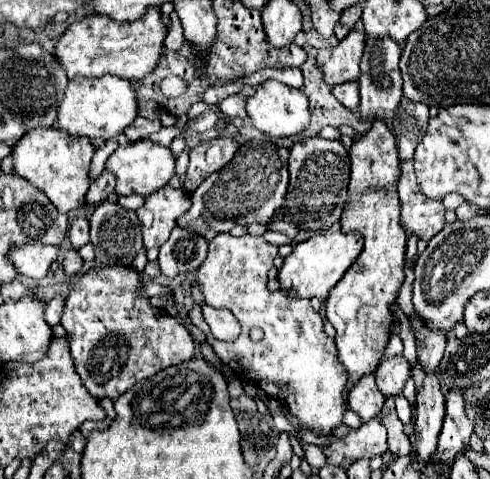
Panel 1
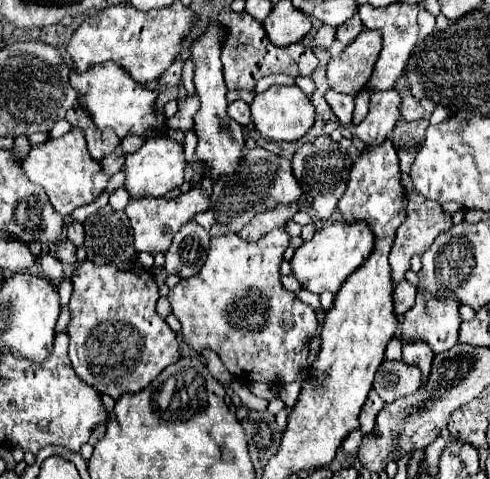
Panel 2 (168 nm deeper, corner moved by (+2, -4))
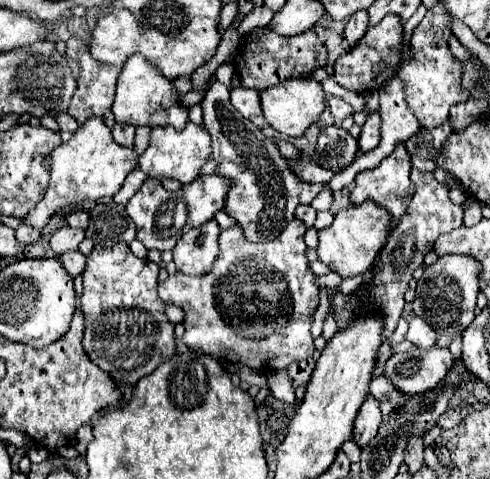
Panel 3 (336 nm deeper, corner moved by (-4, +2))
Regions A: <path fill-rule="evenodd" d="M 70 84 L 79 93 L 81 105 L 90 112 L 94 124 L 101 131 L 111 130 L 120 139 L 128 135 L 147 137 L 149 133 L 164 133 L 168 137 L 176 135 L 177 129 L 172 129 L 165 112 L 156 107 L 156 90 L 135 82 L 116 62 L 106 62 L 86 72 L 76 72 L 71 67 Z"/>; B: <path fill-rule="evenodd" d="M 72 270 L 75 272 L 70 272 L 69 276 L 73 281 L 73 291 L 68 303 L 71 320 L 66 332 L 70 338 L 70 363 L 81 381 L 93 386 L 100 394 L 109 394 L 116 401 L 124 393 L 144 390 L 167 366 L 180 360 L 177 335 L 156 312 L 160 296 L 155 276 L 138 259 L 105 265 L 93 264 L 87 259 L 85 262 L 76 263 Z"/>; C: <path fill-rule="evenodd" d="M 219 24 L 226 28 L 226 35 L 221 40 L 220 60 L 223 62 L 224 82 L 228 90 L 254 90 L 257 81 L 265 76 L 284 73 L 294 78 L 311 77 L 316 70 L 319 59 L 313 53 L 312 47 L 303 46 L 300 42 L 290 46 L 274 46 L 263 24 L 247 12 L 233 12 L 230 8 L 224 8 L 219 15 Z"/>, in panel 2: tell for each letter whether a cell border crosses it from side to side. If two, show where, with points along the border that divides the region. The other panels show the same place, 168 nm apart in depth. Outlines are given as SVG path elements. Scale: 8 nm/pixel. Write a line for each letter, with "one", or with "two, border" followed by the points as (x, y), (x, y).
A: one
B: one
C: one

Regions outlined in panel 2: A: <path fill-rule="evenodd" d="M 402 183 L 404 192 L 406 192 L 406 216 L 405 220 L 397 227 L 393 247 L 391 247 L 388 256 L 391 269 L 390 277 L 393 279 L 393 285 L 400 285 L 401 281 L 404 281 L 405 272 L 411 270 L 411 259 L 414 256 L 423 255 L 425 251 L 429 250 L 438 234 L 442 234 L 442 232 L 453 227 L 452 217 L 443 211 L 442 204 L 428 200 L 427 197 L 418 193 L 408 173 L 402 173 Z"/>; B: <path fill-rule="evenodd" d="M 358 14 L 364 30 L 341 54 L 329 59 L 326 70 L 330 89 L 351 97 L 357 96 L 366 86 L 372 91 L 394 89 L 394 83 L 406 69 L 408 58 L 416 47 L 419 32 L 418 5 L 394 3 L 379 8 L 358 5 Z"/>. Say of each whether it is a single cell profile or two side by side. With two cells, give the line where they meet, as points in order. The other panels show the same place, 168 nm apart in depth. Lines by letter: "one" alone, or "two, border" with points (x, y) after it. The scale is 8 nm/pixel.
A: one
B: two, border (364, 28), (376, 29), (381, 35), (380, 52), (374, 63), (367, 85)

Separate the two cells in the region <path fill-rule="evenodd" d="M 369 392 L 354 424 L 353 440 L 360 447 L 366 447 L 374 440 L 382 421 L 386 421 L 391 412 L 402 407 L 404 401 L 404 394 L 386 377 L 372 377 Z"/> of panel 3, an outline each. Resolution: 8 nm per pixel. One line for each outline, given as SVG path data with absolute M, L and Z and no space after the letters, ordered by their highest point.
M372 377L369 392L374 399L379 400L383 414L382 421L386 421L391 412L402 407L404 394L399 392L399 389L395 388L395 385L391 384L391 381L386 377Z
M370 393L362 404L359 415L356 416L353 440L356 440L360 447L366 447L367 444L370 444L371 440L377 436L382 418L379 400L374 399Z

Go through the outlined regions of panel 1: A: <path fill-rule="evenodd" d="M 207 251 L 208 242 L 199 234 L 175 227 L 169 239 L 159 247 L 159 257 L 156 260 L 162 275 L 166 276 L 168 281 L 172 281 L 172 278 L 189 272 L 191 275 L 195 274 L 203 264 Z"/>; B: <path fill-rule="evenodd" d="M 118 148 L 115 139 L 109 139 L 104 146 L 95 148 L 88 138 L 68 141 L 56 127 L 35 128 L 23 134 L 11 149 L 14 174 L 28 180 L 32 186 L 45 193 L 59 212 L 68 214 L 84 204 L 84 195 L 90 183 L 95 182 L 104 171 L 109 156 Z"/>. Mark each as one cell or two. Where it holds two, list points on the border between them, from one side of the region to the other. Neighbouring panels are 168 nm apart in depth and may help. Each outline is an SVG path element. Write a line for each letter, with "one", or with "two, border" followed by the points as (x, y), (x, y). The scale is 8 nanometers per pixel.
A: one
B: two, border (96, 149), (88, 167), (87, 174), (90, 182)

